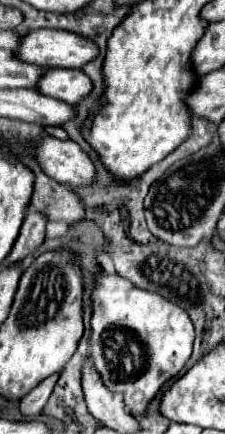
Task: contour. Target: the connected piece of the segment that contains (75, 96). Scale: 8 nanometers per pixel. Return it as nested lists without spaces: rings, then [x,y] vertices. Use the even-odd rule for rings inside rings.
[[[47,70],[37,80],[37,92],[77,104],[91,92],[91,80],[81,70]]]

